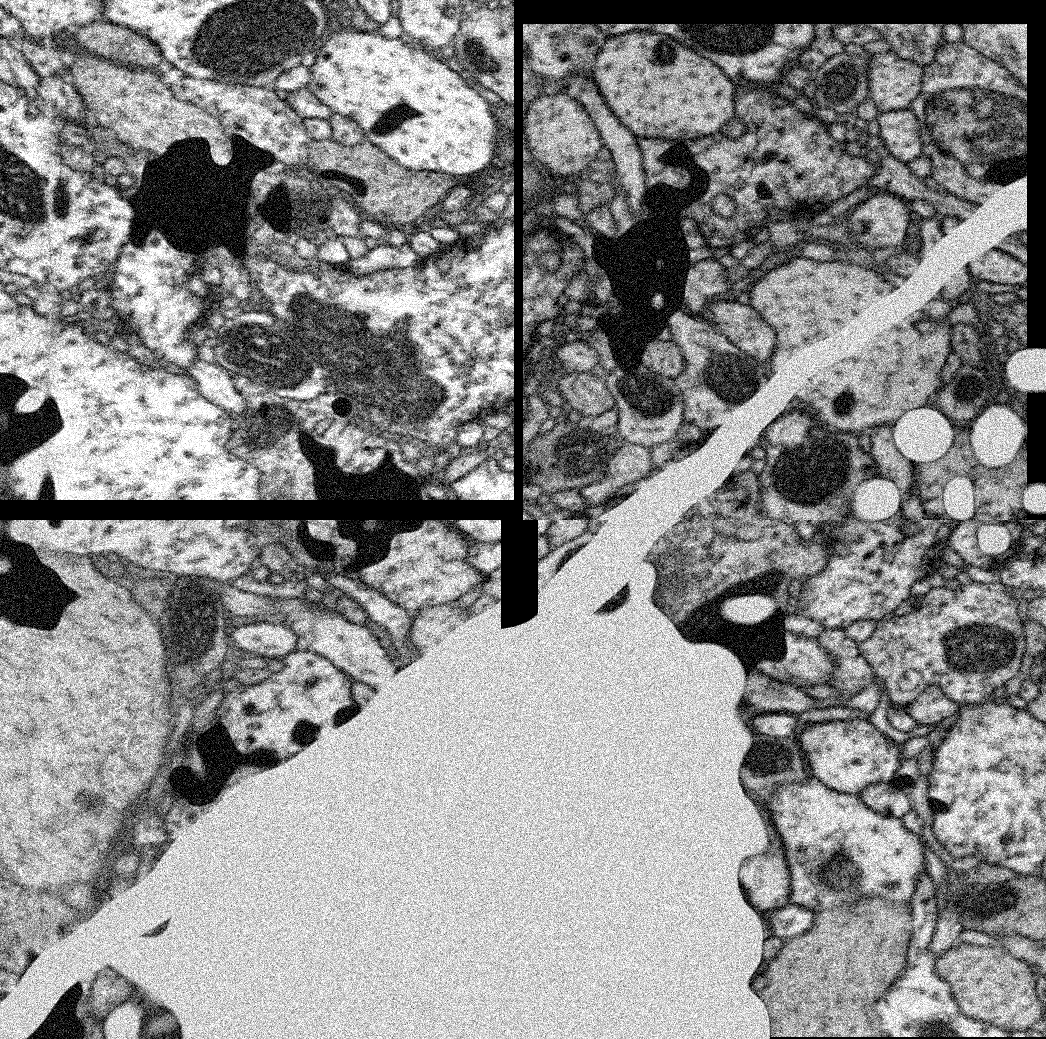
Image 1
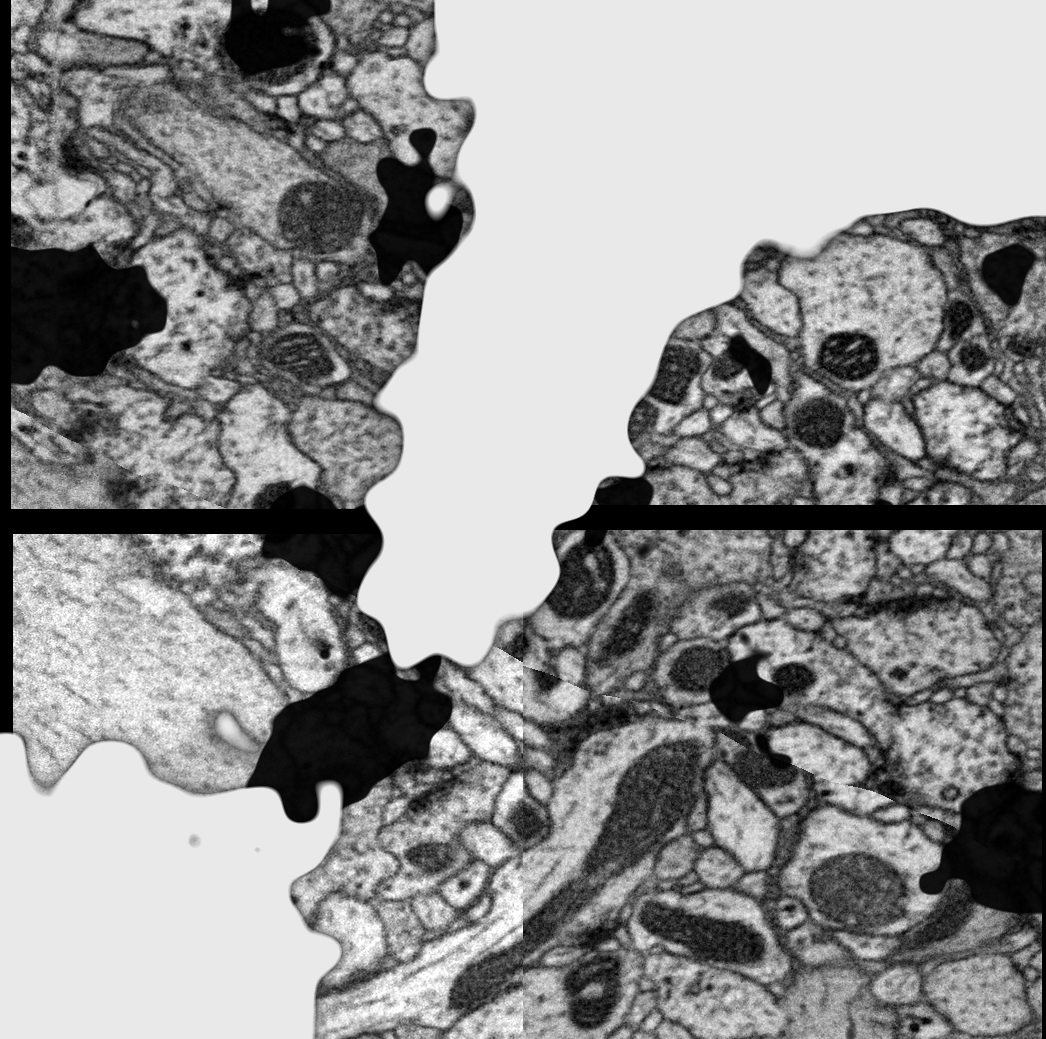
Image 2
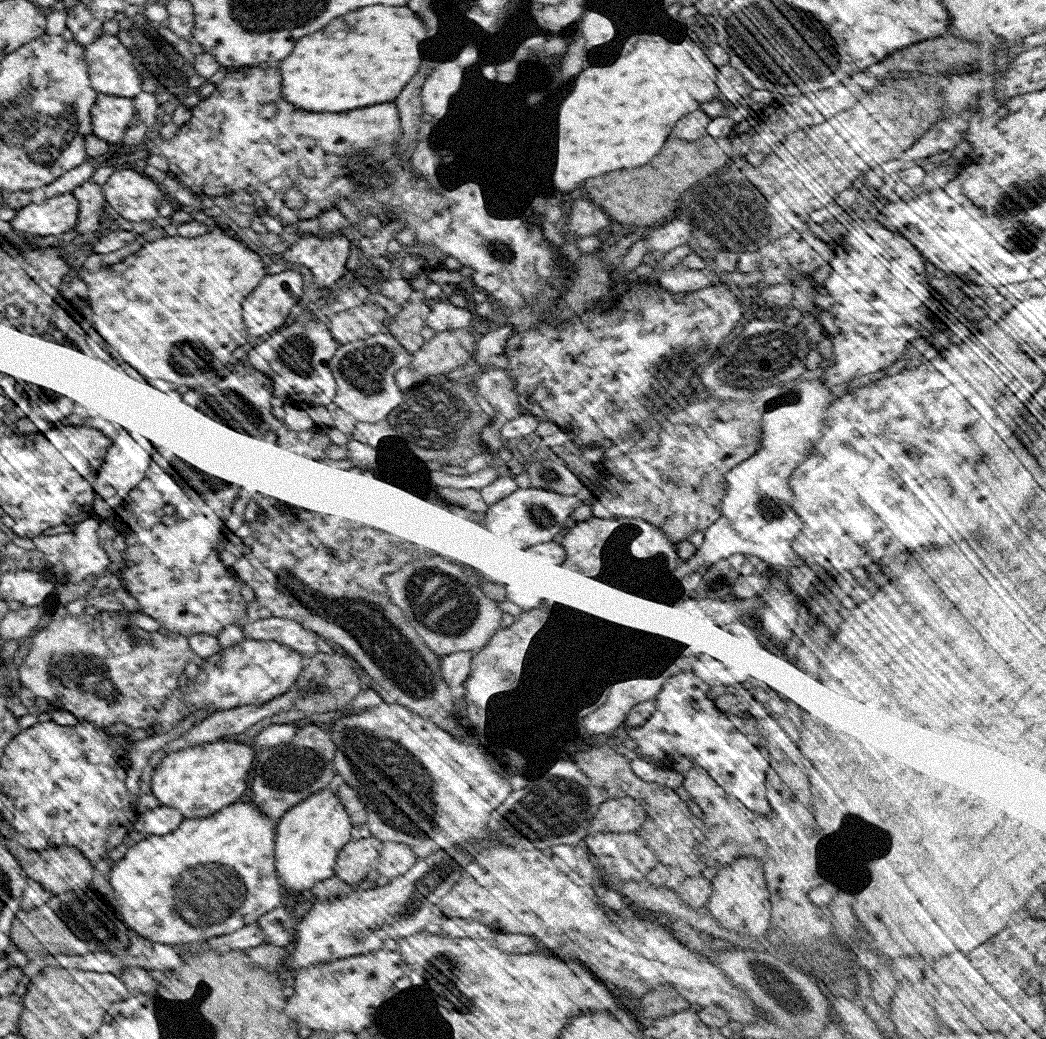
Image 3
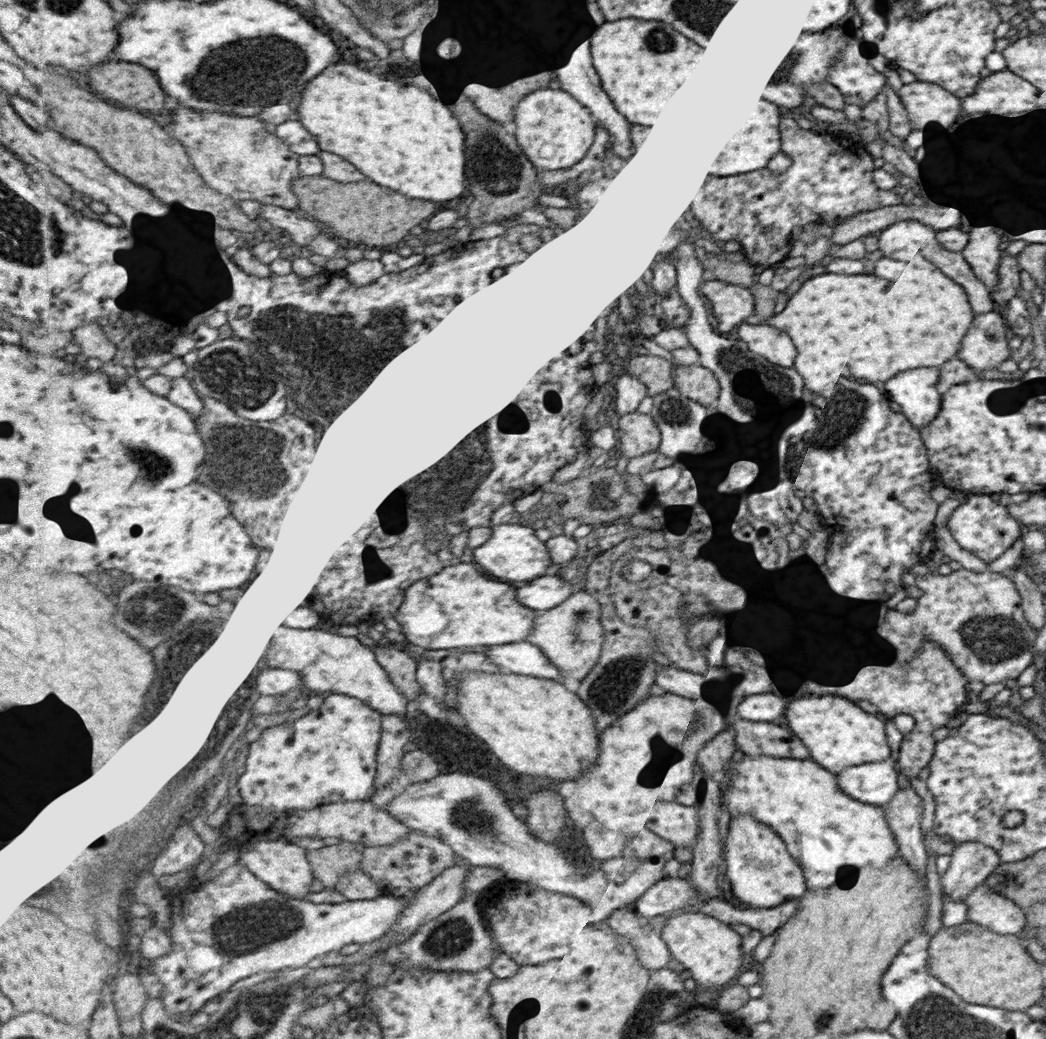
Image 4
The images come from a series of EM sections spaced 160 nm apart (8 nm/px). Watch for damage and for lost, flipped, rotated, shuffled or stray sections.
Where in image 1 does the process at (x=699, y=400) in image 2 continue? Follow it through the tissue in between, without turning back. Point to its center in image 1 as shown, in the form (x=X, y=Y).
(x=652, y=409)

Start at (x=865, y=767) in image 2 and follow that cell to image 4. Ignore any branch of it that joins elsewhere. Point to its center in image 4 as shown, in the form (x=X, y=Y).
(x=840, y=735)

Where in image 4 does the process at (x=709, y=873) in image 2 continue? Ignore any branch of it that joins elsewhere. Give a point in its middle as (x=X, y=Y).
(x=679, y=824)

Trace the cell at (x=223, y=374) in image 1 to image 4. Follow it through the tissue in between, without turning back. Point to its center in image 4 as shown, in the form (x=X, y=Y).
(x=181, y=391)

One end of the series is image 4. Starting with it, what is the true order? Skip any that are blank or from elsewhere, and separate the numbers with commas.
4, 1, 3, 2

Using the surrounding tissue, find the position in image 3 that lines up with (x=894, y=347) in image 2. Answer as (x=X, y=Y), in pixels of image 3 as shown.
(x=140, y=353)

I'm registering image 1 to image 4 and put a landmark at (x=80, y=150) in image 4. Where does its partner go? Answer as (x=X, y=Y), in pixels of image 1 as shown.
(x=85, y=115)

